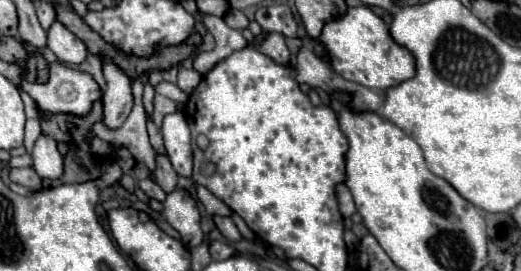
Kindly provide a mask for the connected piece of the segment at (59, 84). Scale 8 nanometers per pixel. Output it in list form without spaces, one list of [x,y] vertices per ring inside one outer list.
[[[59,61],[55,63],[49,63],[49,81],[47,85],[41,85],[41,83],[29,83],[27,81],[27,69],[21,71],[21,85],[19,85],[21,91],[29,93],[31,99],[37,103],[37,109],[45,115],[53,113],[67,113],[67,115],[79,115],[79,117],[85,117],[91,113],[93,109],[93,103],[95,101],[101,101],[103,93],[101,93],[101,87],[97,85],[97,81],[85,73],[85,71],[79,71],[79,69],[73,69],[69,65],[63,65]]]

